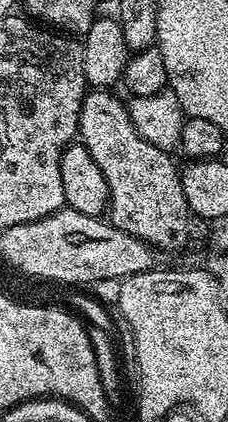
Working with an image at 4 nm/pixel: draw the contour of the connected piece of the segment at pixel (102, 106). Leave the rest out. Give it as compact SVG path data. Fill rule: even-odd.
M108 89L87 92L80 110L79 142L86 145L90 157L106 177L108 186L107 218L118 229L138 237L157 252L180 251L189 246L186 193L182 193L181 168L176 167L173 156L150 145L134 129L130 121L128 104L112 95Z

